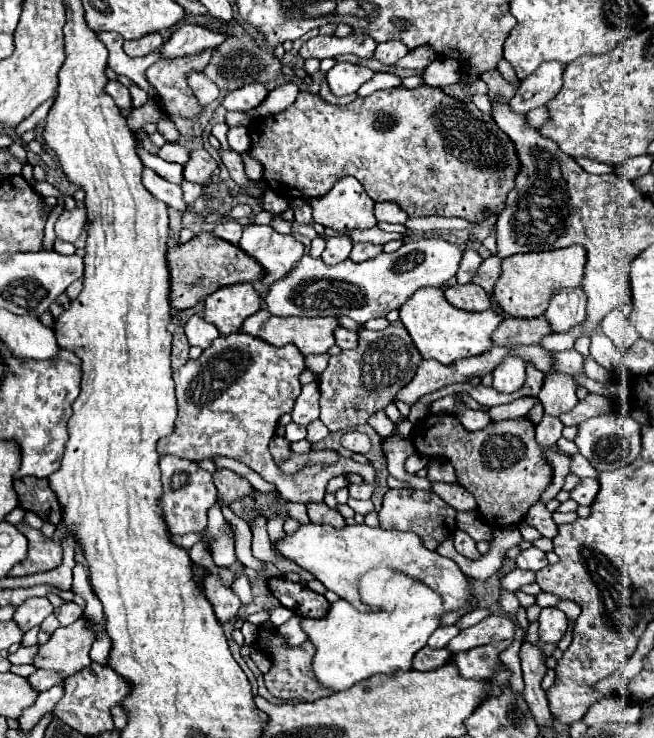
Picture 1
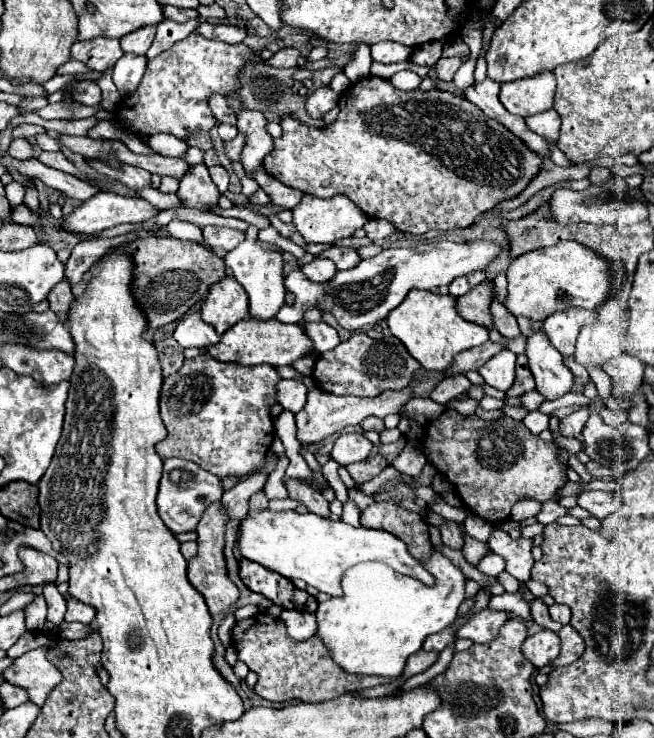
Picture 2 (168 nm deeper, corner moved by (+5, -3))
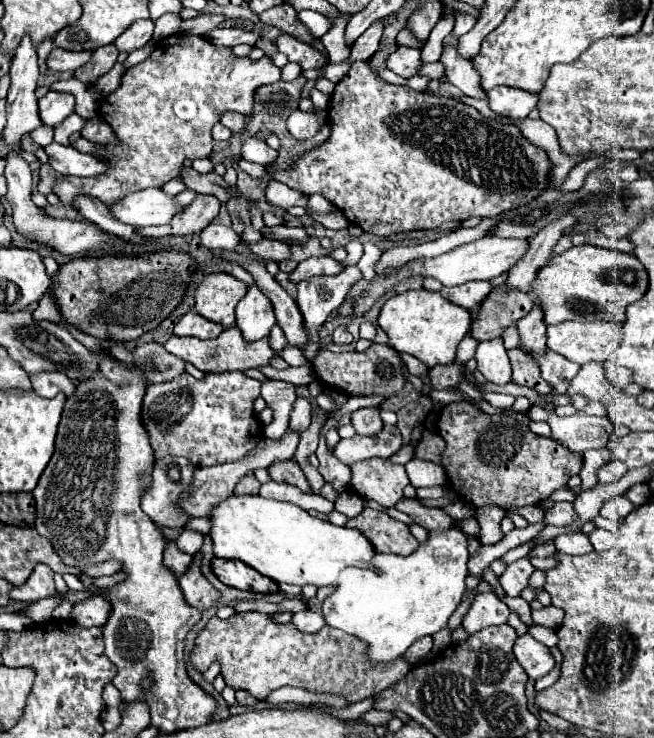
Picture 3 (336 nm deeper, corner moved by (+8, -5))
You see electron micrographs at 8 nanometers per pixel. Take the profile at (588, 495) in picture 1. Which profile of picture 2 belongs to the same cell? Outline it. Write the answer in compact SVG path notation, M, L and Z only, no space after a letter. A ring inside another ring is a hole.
M585 491L579 495L579 505L587 509L593 517L605 519L613 511L619 509L619 497L617 493L605 493L605 491Z

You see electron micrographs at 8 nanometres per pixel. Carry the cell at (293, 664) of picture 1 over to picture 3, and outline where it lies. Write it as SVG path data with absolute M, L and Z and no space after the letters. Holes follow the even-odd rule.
M220 607L216 613L220 619L212 617L204 631L198 633L196 649L192 653L192 663L204 673L206 681L214 681L222 665L224 681L230 685L226 686L222 695L229 707L236 703L235 689L246 689L256 699L264 701L274 689L284 685L302 687L316 693L338 693L348 697L350 703L356 703L402 681L412 669L406 659L398 659L390 663L390 667L370 667L370 663L362 659L362 641L332 627L306 635L294 631L290 623L276 625L266 613L234 613L234 607Z

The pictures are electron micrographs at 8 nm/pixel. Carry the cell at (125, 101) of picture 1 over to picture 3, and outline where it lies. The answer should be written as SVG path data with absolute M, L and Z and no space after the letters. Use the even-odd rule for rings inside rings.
M48 91L42 99L38 99L42 123L44 125L60 125L74 111L74 103L76 103L76 99L72 93Z

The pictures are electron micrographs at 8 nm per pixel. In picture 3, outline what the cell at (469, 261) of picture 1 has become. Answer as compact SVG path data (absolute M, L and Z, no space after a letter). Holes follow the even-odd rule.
M472 281L472 283L464 283L462 287L442 287L440 293L452 303L468 309L474 317L474 311L490 291L492 291L492 285L488 281Z

